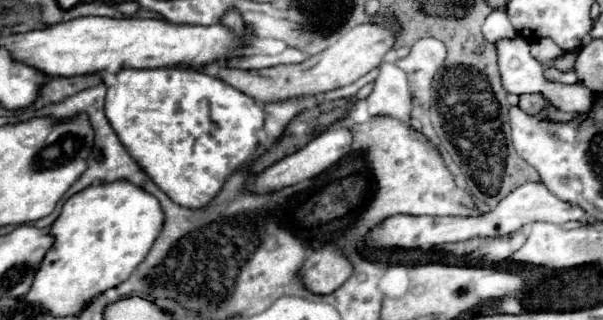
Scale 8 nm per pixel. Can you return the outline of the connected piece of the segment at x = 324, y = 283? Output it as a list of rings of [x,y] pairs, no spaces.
[[[335,245],[315,249],[299,269],[301,283],[313,295],[329,295],[339,289],[351,275],[351,263]]]

